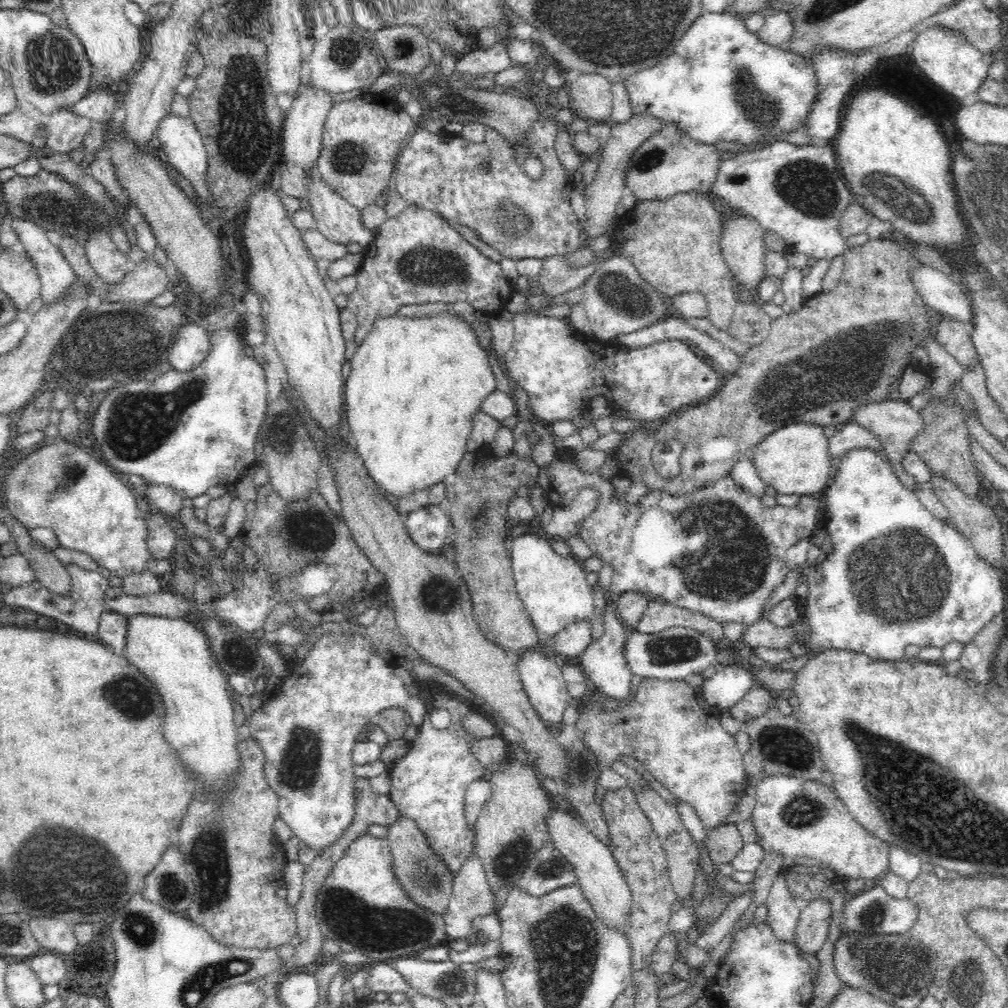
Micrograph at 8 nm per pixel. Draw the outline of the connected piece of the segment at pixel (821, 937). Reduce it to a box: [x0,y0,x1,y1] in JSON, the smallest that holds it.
[794,899,832,955]

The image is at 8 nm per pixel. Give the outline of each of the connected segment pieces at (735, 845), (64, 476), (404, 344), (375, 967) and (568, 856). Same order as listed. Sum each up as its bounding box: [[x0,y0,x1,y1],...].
[[704,823,744,866],[2,438,154,578],[344,310,498,500],[354,961,412,1000],[545,808,632,933]]

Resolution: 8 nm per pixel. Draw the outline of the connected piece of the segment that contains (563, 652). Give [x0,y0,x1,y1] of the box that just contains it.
[553,620,594,661]

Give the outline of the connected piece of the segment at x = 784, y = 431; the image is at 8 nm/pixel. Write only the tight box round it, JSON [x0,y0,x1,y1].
[751,424,832,496]

